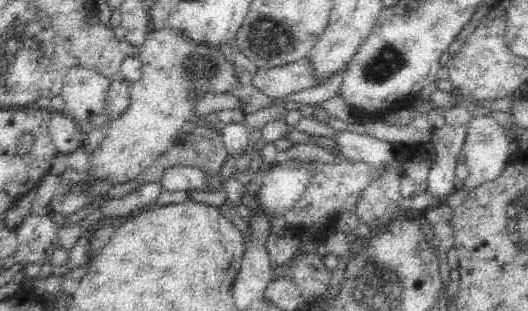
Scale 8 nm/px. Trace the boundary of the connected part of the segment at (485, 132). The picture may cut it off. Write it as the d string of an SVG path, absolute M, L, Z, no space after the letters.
M486 112L477 113L468 124L467 134L462 146L462 154L465 154L469 174L466 181L458 185L458 187L462 187L469 192L482 182L497 178L510 160L510 141L511 138L505 133L503 123L496 121L493 117L488 117Z

